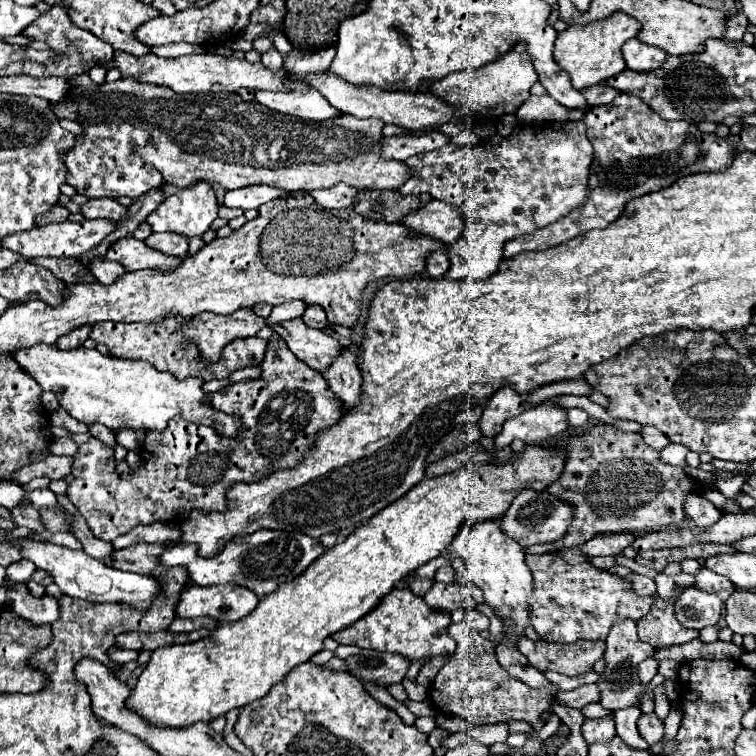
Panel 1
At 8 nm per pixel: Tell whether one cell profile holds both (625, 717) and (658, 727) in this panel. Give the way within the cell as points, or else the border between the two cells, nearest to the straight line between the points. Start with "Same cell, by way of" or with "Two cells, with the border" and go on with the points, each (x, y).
Two cells, with the border (643, 713), (640, 716), (640, 719), (638, 720), (638, 730), (640, 731), (640, 734), (644, 737), (644, 740), (648, 743), (649, 747)

